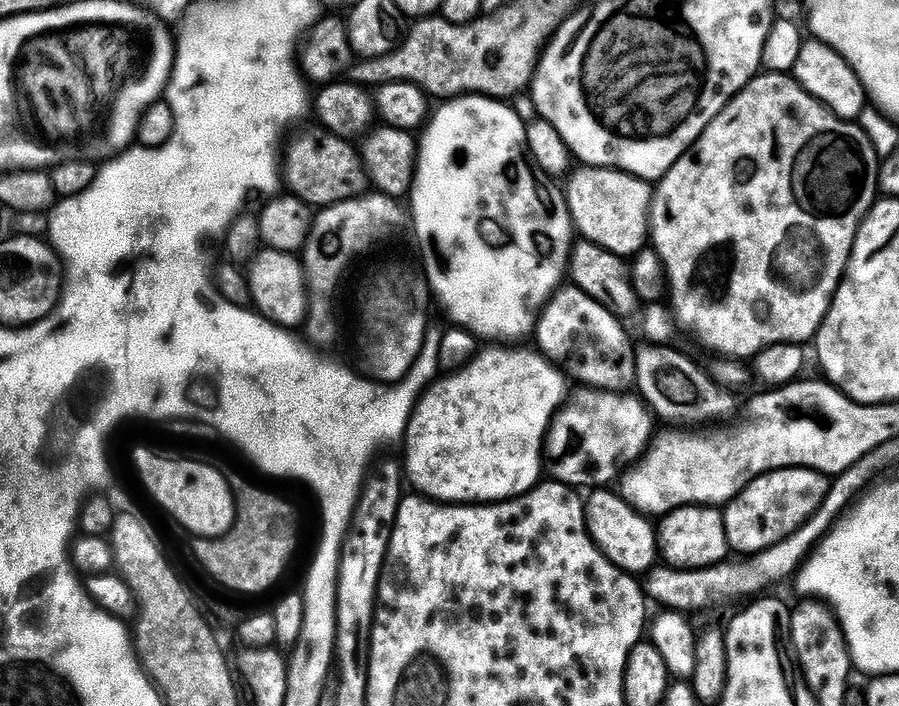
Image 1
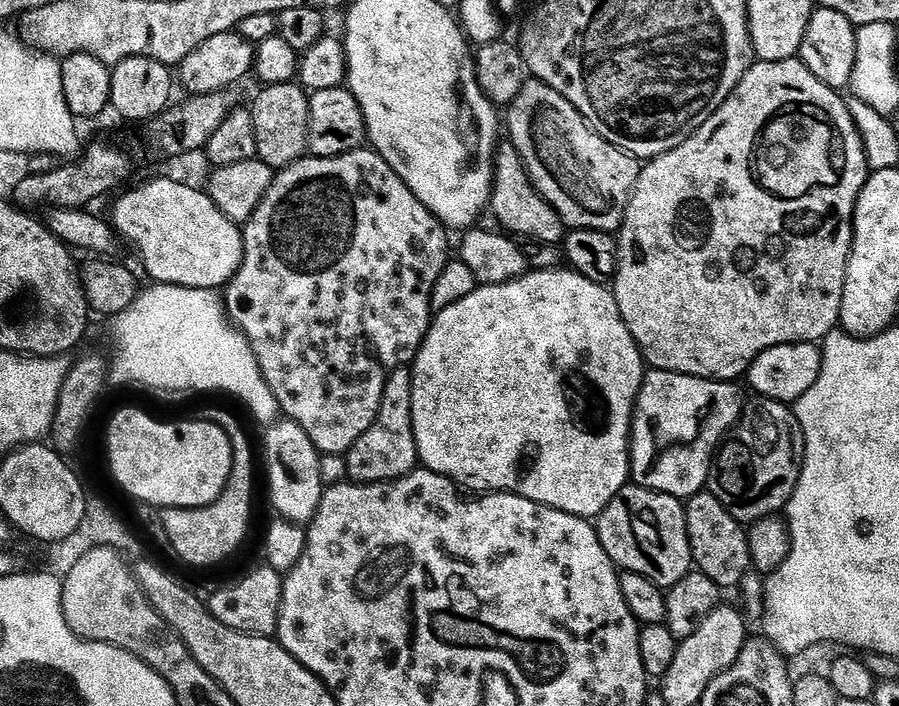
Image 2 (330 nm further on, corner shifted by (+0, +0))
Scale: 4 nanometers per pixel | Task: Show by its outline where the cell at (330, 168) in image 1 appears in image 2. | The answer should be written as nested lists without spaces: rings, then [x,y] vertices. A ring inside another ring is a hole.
[[[297,83],[269,84],[250,104],[252,132],[255,136],[255,157],[269,168],[279,170],[303,157],[307,147],[308,99]]]

